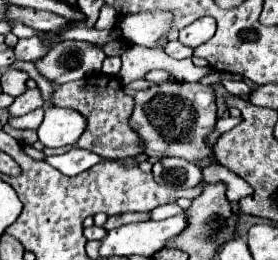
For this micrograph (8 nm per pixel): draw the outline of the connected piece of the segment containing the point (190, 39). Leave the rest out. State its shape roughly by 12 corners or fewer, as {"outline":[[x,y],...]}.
{"outline":[[210,16],[178,32],[178,40],[190,48],[208,42],[216,32]]}

